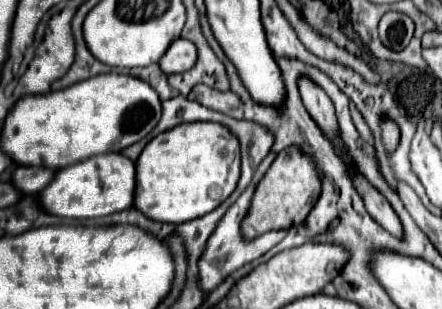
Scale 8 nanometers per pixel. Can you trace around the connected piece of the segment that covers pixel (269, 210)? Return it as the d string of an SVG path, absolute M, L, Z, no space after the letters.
M297 148L281 150L263 180L257 184L249 214L245 214L241 220L243 238L257 238L261 232L265 234L271 230L289 230L291 226L301 224L321 194L321 180L315 174L317 172L311 160Z

